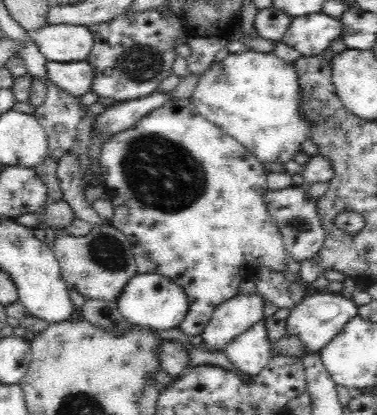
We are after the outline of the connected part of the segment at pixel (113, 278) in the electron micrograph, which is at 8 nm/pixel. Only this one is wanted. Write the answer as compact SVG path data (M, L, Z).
M109 223L95 226L86 236L75 237L64 229L54 229L52 251L60 266L60 275L68 288L86 300L115 301L137 274L136 257L128 237Z

